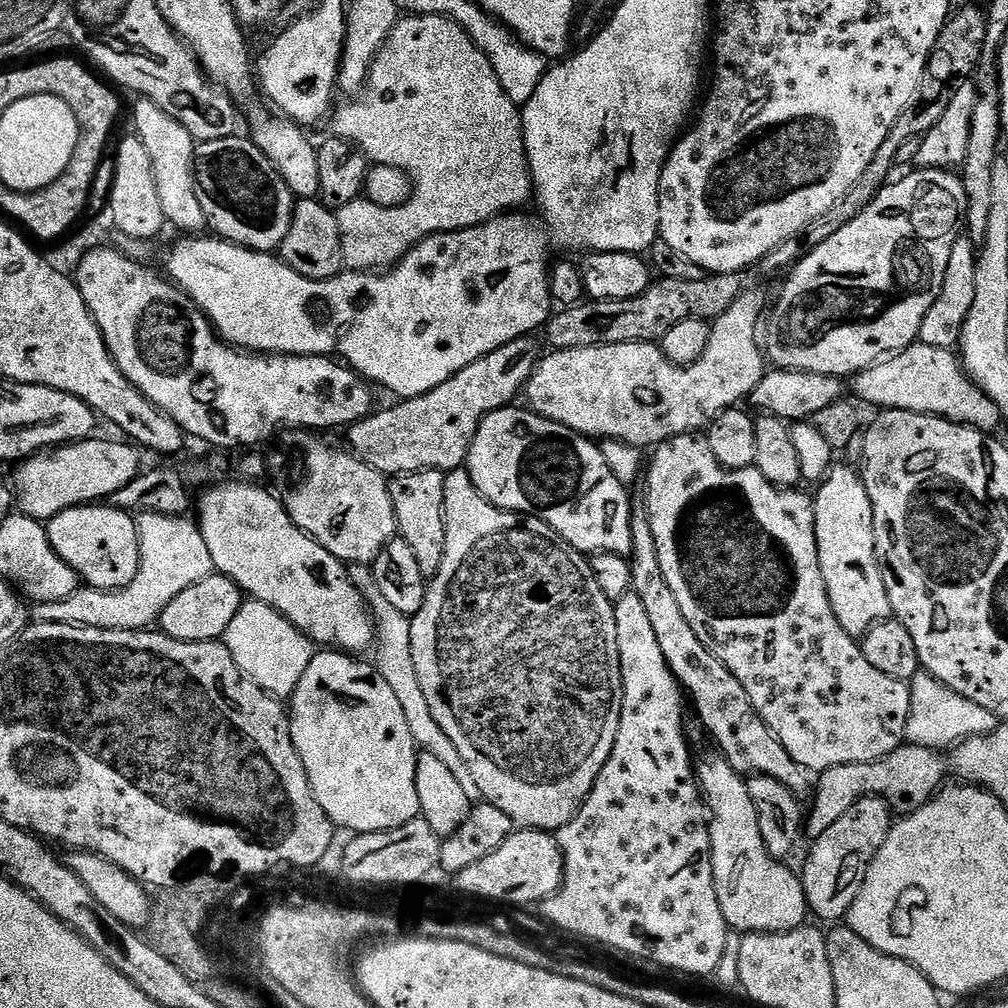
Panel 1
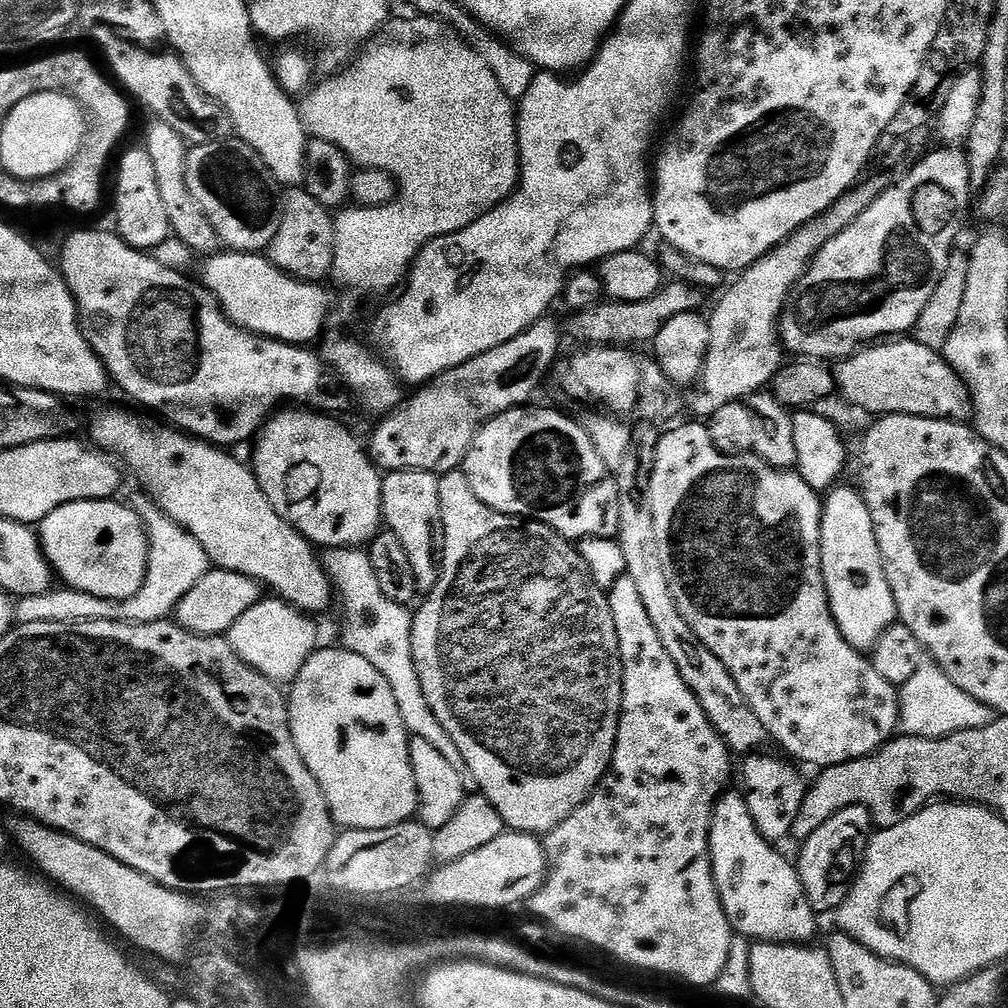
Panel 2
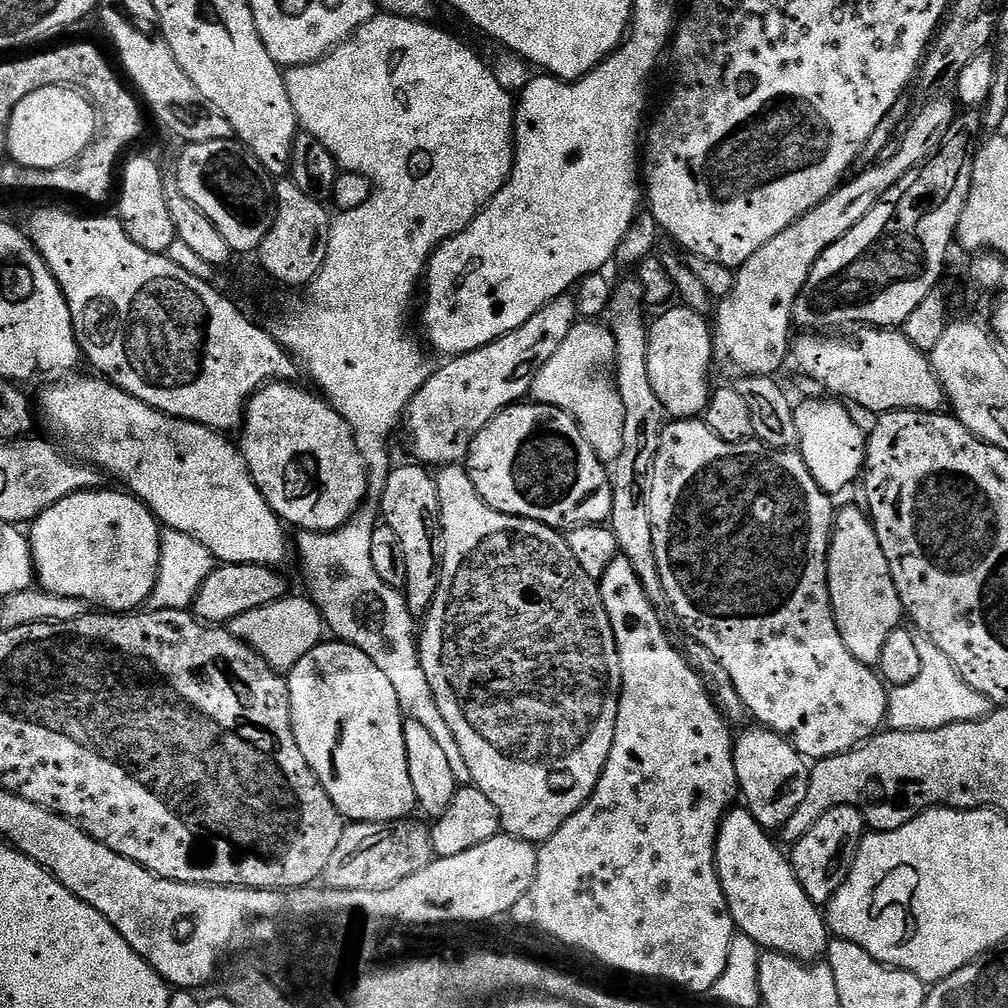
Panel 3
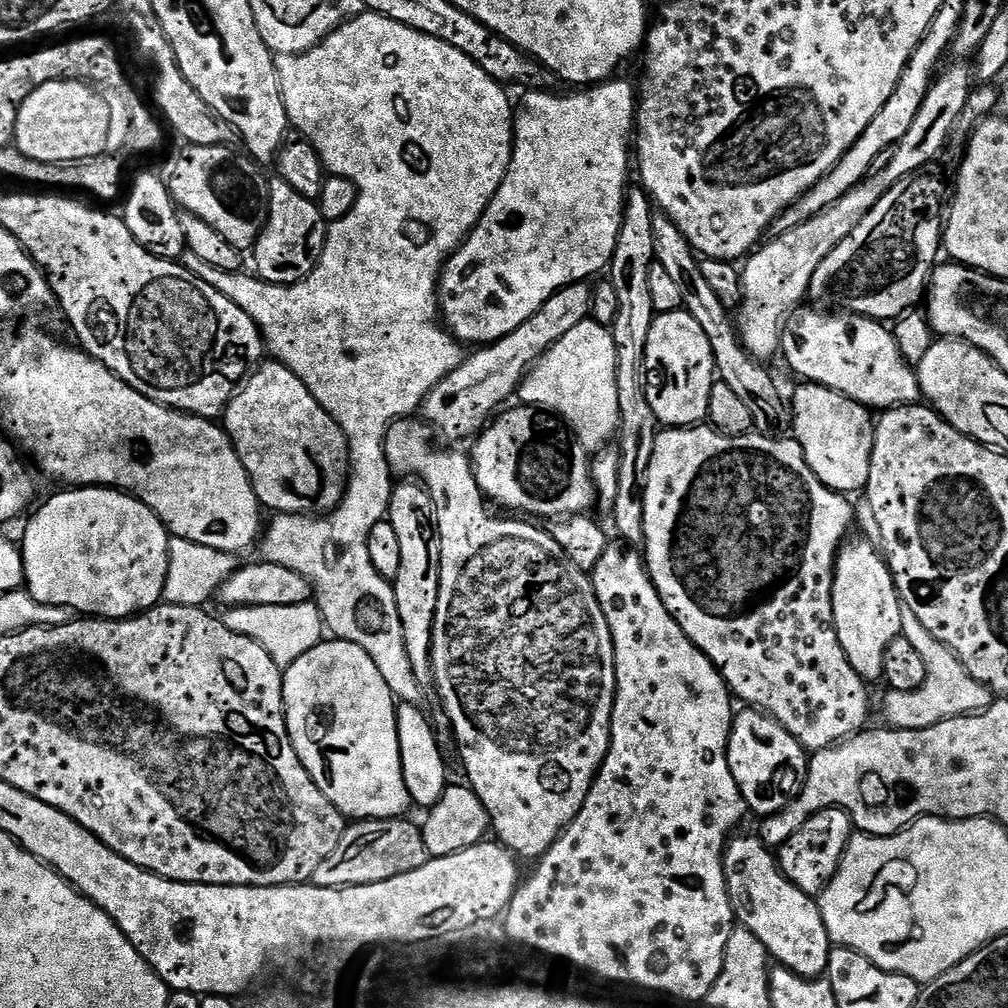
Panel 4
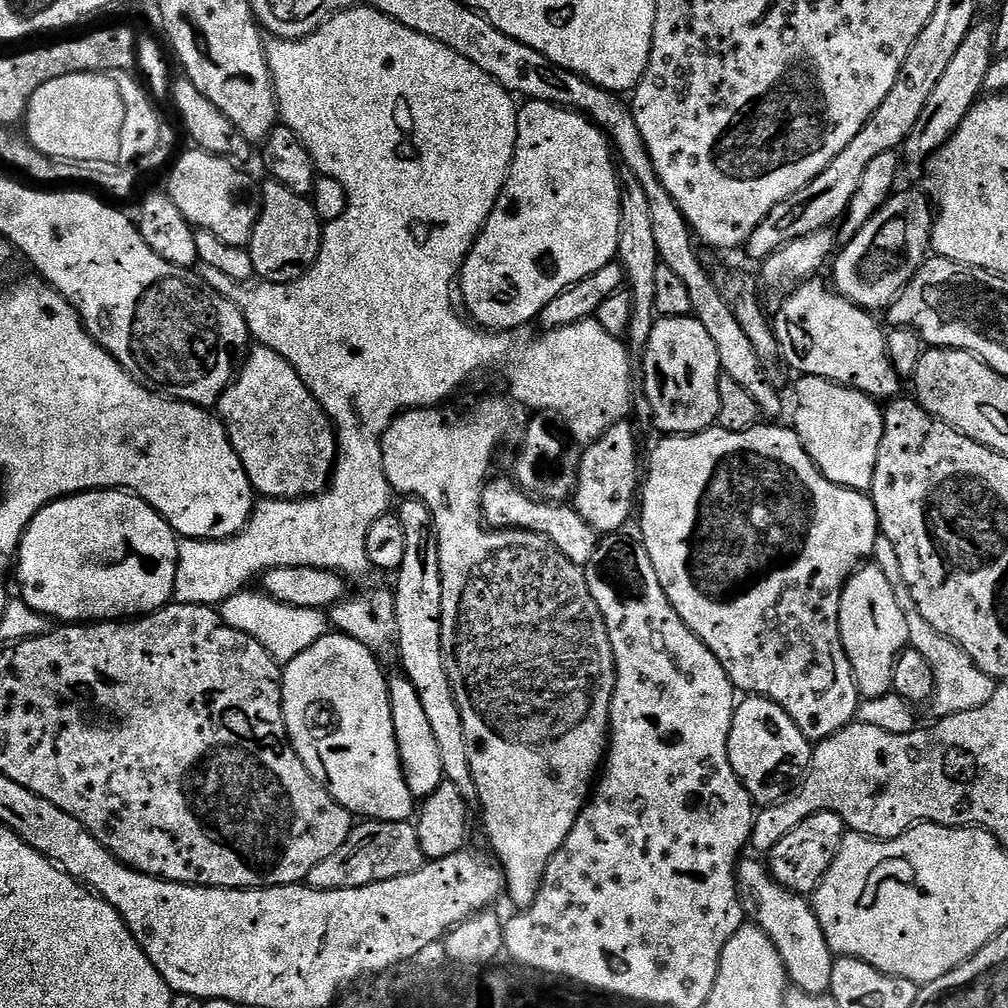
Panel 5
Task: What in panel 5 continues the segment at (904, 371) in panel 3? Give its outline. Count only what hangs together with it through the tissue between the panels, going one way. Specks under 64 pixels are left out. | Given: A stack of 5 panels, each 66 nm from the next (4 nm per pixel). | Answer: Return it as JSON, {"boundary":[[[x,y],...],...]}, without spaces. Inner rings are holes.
{"boundary":[[[808,278],[803,282],[797,283],[795,285],[796,288],[792,293],[789,294],[788,297],[785,298],[784,301],[780,304],[780,309],[776,312],[776,318],[774,314],[774,327],[776,329],[776,341],[778,342],[778,346],[780,347],[780,355],[782,357],[783,363],[785,365],[788,364],[790,367],[796,371],[796,374],[800,376],[817,376],[818,378],[826,378],[827,380],[832,380],[836,384],[844,384],[848,388],[853,388],[854,390],[858,390],[859,392],[865,392],[868,396],[873,398],[881,398],[880,396],[884,396],[883,398],[892,398],[897,395],[896,392],[900,388],[900,384],[902,384],[902,378],[897,375],[895,371],[892,369],[892,363],[888,358],[888,351],[886,350],[886,342],[884,341],[884,337],[886,335],[885,329],[880,329],[880,324],[875,320],[873,313],[866,308],[859,308],[857,304],[854,302],[850,302],[847,300],[845,296],[840,295],[839,292],[833,290],[827,283],[823,284],[822,281],[818,280],[820,278]]]}

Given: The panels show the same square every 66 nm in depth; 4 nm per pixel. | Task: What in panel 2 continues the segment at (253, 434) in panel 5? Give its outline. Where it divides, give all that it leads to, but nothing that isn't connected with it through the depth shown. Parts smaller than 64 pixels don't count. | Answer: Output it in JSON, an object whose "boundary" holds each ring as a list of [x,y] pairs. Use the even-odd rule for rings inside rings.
{"boundary":[[[300,406],[289,409],[289,412],[277,411],[265,420],[255,437],[256,449],[250,459],[252,473],[266,498],[270,498],[270,506],[274,506],[280,517],[313,546],[327,550],[371,545],[376,533],[381,531],[384,518],[381,469],[372,463],[362,440],[346,425],[339,424],[335,415],[305,410]]]}

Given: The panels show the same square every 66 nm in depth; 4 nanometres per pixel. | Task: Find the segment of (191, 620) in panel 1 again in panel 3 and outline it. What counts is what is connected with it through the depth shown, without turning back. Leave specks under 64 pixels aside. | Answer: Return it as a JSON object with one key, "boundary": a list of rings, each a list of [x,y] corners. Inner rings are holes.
{"boundary":[[[220,564],[213,567],[211,575],[196,595],[194,615],[197,620],[213,626],[228,626],[234,618],[262,606],[285,599],[289,595],[288,584],[279,576],[275,567],[266,564]]]}

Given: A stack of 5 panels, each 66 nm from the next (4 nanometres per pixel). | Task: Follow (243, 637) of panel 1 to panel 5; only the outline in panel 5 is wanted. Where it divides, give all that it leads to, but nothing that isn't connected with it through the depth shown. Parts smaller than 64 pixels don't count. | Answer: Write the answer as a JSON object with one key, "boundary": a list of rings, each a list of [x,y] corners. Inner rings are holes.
{"boundary":[[[245,590],[234,594],[219,605],[220,617],[230,626],[234,626],[234,630],[242,630],[242,634],[250,634],[250,638],[259,642],[281,665],[298,658],[302,650],[318,642],[318,638],[322,638],[329,631],[329,617],[321,609],[286,606],[282,602],[271,600],[263,591],[252,591]]]}

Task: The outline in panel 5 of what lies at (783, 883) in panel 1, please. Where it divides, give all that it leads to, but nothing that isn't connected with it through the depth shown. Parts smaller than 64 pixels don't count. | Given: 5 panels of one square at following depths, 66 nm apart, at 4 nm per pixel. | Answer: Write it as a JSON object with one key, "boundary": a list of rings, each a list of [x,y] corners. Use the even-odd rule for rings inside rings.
{"boundary":[[[748,858],[741,859],[736,865],[736,890],[740,893],[745,917],[774,942],[791,987],[815,996],[831,993],[834,953],[826,942],[826,934],[822,934],[822,926],[811,903],[801,893],[791,892],[780,885],[761,861],[759,864]]]}

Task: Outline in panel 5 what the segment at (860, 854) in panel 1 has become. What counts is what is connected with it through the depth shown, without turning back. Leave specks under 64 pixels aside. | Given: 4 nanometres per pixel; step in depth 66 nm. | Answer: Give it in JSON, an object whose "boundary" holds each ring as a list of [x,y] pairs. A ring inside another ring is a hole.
{"boundary":[[[816,810],[813,816],[800,820],[789,832],[775,837],[774,843],[767,849],[768,873],[786,890],[801,894],[815,893],[816,885],[826,874],[832,864],[832,859],[838,854],[840,844],[846,835],[844,820],[836,812]]]}

